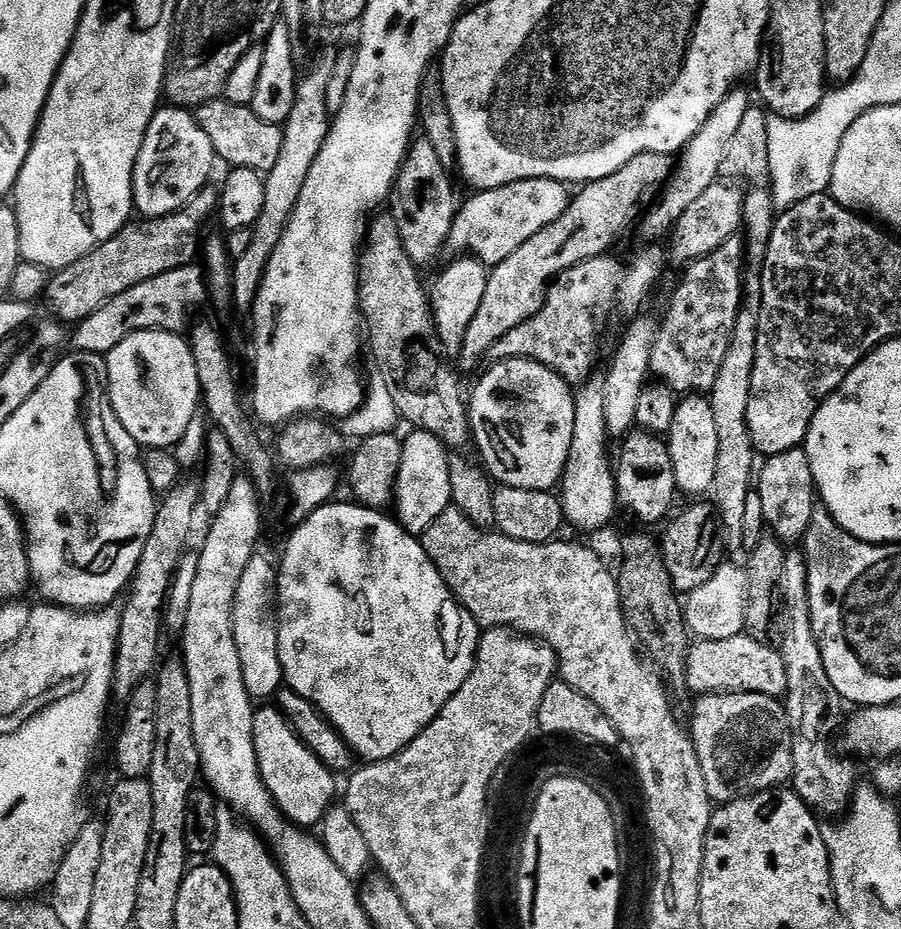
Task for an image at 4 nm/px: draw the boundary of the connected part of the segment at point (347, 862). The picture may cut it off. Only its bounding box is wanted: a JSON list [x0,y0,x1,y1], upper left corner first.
[254,715,372,882]

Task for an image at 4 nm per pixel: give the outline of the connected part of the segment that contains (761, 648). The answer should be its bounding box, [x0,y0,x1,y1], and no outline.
[684,634,786,698]

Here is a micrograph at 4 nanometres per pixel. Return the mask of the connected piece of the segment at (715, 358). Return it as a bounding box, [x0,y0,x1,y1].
[650,238,744,394]

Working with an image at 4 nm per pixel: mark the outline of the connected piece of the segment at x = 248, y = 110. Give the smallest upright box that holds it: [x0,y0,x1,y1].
[194,98,284,174]

